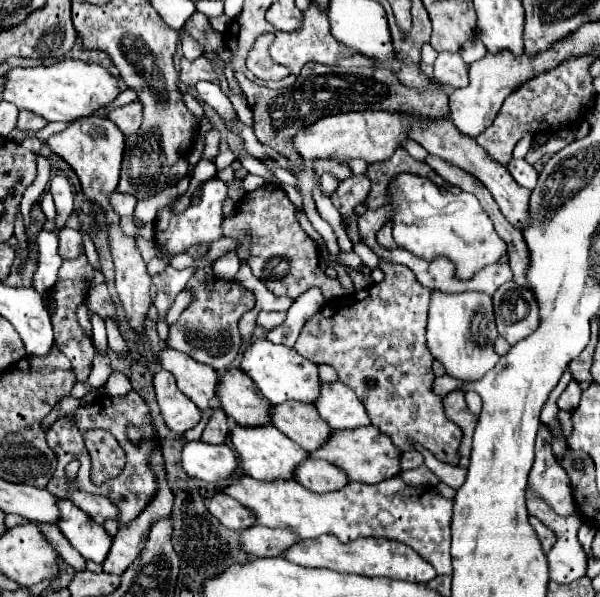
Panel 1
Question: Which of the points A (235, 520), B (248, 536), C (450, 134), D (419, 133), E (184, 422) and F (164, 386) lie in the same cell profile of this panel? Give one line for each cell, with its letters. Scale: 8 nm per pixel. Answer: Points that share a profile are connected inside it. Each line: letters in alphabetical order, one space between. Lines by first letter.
A
B
C D
E F

